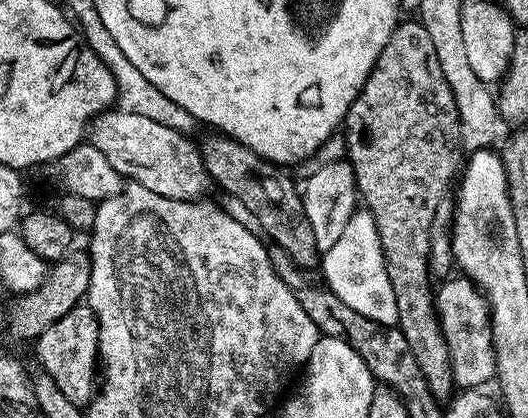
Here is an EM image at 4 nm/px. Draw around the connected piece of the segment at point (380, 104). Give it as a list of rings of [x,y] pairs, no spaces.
[[[404,19],[402,22],[396,24],[395,29],[389,34],[389,42],[385,42],[385,48],[381,50],[381,54],[377,58],[377,62],[373,66],[373,70],[369,74],[365,86],[349,106],[345,121],[345,133],[346,159],[350,160],[355,171],[355,186],[358,195],[361,197],[362,203],[363,200],[367,203],[364,204],[366,211],[370,212],[375,220],[375,225],[381,238],[381,250],[385,254],[385,266],[389,270],[389,282],[393,282],[393,286],[395,287],[395,301],[397,302],[397,314],[399,315],[397,327],[405,334],[405,342],[409,342],[409,350],[413,350],[413,358],[417,358],[417,366],[421,370],[425,382],[429,384],[429,390],[440,402],[446,401],[456,391],[457,385],[451,373],[449,346],[443,337],[443,331],[439,325],[439,318],[435,315],[435,292],[433,291],[433,279],[430,274],[430,266],[427,265],[427,259],[429,258],[430,227],[433,224],[433,216],[437,211],[437,204],[448,195],[446,193],[447,187],[450,184],[452,187],[453,181],[460,171],[461,156],[459,160],[459,152],[462,153],[464,147],[457,102],[453,102],[453,90],[449,90],[449,82],[445,82],[445,73],[441,71],[441,62],[437,58],[437,49],[434,48],[433,41],[429,39],[429,30],[425,30],[425,26],[418,19]]]

